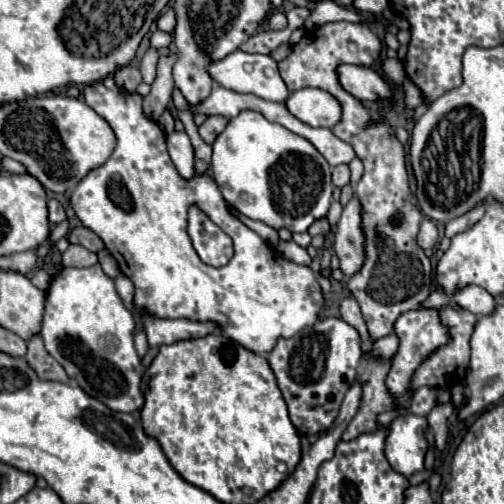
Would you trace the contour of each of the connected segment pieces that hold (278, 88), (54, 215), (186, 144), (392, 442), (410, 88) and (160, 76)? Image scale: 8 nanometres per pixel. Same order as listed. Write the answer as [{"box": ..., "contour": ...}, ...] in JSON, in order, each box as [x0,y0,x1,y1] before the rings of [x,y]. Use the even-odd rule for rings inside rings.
[{"box":[209,50,289,102],"contour":[[[241,50],[231,52],[227,58],[213,62],[209,68],[209,74],[213,76],[215,82],[219,82],[221,86],[235,90],[235,92],[249,92],[255,96],[261,96],[265,100],[273,100],[273,102],[285,102],[289,98],[289,90],[283,82],[283,78],[279,76],[277,70],[277,62],[271,56],[265,54],[247,54]]]},{"box":[47,200,65,224],"contour":[[[49,200],[47,202],[47,206],[49,206],[49,222],[51,224],[59,224],[59,222],[63,222],[65,220],[65,210],[63,210],[63,206],[57,202],[57,200]]]},{"box":[167,132,193,178],"contour":[[[171,132],[167,136],[167,148],[173,164],[177,166],[177,172],[181,178],[191,178],[193,176],[193,146],[191,140],[185,132]]]},{"box":[385,416,425,476],"contour":[[[397,416],[389,426],[385,438],[385,456],[393,470],[403,476],[411,476],[423,470],[425,458],[425,428],[423,416]]]},{"box":[403,77,423,109],"contour":[[[408,77],[403,83],[403,90],[405,109],[416,109],[423,103],[423,95],[420,89]]]},{"box":[143,54,175,120],"contour":[[[175,54],[171,56],[161,56],[159,66],[157,66],[157,78],[151,84],[151,94],[143,98],[143,110],[149,118],[157,120],[161,112],[169,106],[171,102],[171,92],[173,92],[173,76],[171,76],[171,66],[175,64]]]}]

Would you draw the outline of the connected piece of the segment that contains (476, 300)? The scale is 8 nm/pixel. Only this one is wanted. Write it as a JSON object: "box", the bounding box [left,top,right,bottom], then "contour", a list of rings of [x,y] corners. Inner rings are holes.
{"box":[451,284,495,314],"contour":[[[467,284],[465,288],[459,288],[455,294],[451,294],[451,298],[463,310],[469,310],[473,314],[491,314],[491,310],[495,308],[493,296],[475,284]]]}

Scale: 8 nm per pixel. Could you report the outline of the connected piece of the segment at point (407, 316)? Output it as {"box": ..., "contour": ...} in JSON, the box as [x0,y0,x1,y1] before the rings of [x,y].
{"box":[387,310,449,406],"contour":[[[417,310],[417,312],[405,312],[403,316],[399,316],[399,320],[395,322],[395,334],[399,336],[401,344],[399,344],[399,350],[395,352],[393,356],[393,366],[391,366],[391,372],[387,376],[387,386],[389,386],[389,392],[397,396],[397,402],[399,406],[407,406],[409,404],[409,382],[411,382],[411,376],[415,372],[415,368],[419,366],[419,362],[423,358],[427,358],[433,350],[437,350],[439,346],[447,344],[449,336],[447,336],[447,330],[441,326],[439,322],[439,314],[437,310]]]}

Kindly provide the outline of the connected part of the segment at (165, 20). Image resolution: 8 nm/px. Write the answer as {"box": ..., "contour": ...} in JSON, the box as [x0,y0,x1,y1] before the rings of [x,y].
{"box":[157,8,177,34],"contour":[[[167,8],[157,20],[157,28],[163,32],[169,32],[169,34],[175,30],[175,24],[177,24],[177,16],[175,16],[173,8]]]}

